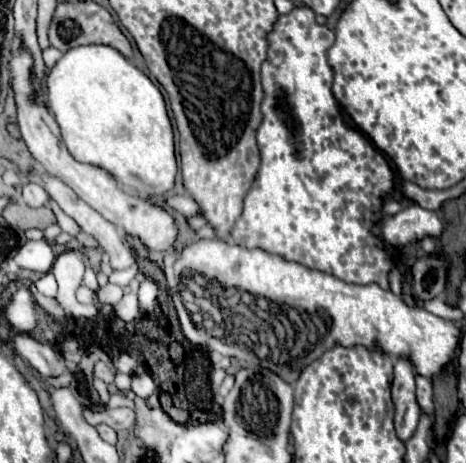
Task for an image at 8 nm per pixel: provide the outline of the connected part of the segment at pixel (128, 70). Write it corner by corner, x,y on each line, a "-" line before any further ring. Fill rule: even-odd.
107,45
75,47
49,71
47,93
63,141
79,163
109,171
119,185
141,197
157,197
173,189
177,163
165,99
129,59

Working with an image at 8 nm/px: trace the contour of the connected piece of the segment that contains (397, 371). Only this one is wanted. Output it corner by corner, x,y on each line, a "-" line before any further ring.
395,359
393,363
391,399
395,409
395,417
393,417
395,435
405,443
415,435
421,415
415,399
415,373
413,373
413,365
407,359

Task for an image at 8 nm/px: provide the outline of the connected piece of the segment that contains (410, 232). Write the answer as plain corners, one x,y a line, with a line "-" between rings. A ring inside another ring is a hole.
409,205
397,215
385,217
383,221
383,237
387,243
401,247
407,243
417,243
423,237
439,239
443,235
443,219
437,211
423,209
419,205

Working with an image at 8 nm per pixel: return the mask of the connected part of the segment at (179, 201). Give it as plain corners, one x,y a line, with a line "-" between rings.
169,195
165,199
165,207
169,211
175,211
175,213
181,213
185,217
189,215
199,215
199,207
193,199
189,199
187,195

